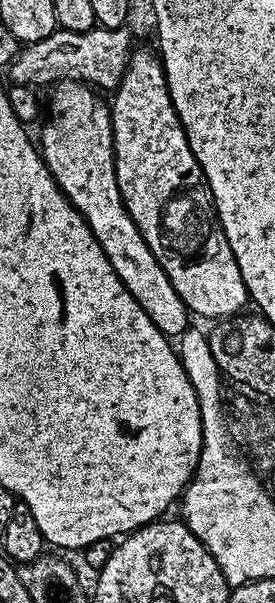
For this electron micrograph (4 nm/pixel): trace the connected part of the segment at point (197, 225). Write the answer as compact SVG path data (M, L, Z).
M137 45L133 49L126 72L111 95L110 109L116 175L124 207L174 284L174 292L193 315L219 320L241 313L250 302L248 289L216 217L208 183L170 100L164 64L153 47Z

